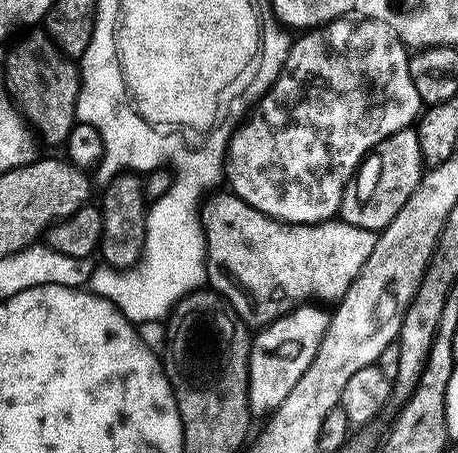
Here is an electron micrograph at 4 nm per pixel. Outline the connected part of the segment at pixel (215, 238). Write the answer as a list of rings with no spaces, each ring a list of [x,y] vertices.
[[[232,193],[215,196],[210,201],[209,208],[204,208],[203,211],[205,273],[208,286],[233,308],[234,315],[242,323],[253,329],[268,327],[269,324],[279,319],[279,301],[275,299],[275,293],[283,291],[287,285],[297,295],[311,291],[311,301],[320,301],[322,304],[331,302],[332,304],[334,301],[341,300],[347,293],[351,281],[355,281],[359,269],[363,269],[367,257],[371,257],[377,244],[378,232],[359,229],[355,225],[343,223],[340,218],[334,217],[324,223],[293,223],[293,257],[295,257],[293,263],[289,263],[289,259],[285,263],[277,263],[273,257],[263,257],[261,251],[255,253],[251,249],[253,229],[249,229],[249,225],[283,224],[285,222],[282,219],[273,219],[270,215],[264,215],[262,211],[256,211],[251,205],[247,205],[247,201],[243,201]]]

